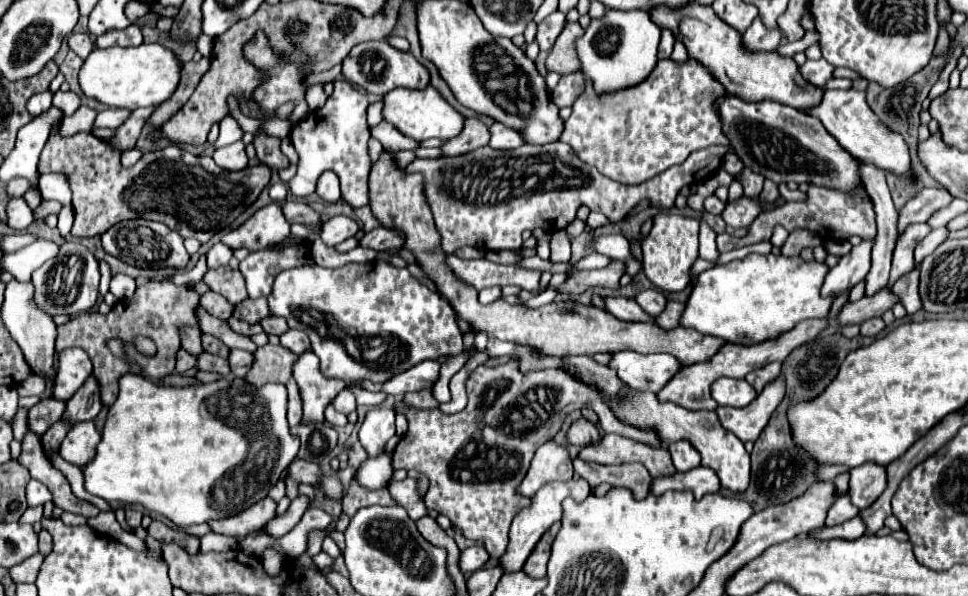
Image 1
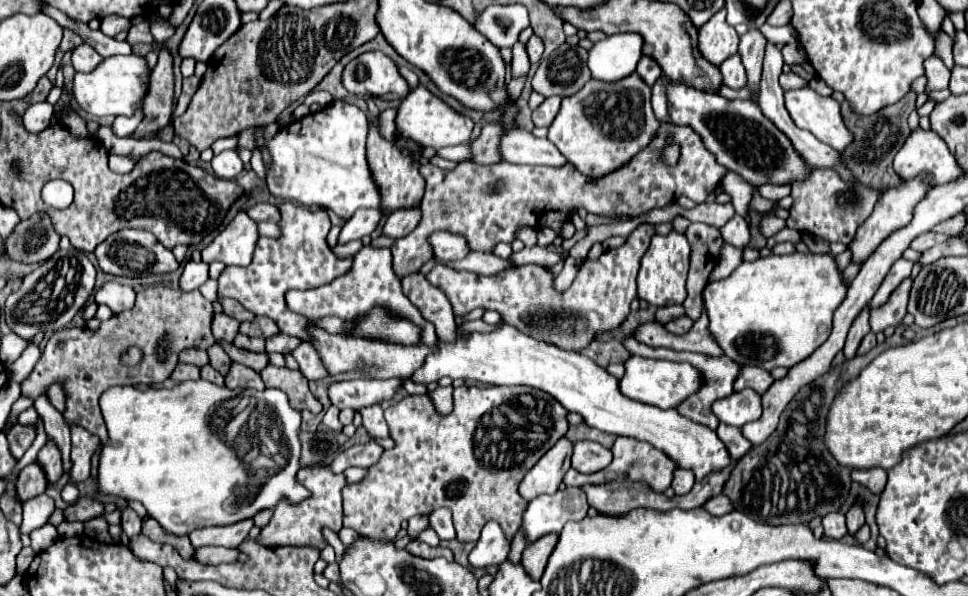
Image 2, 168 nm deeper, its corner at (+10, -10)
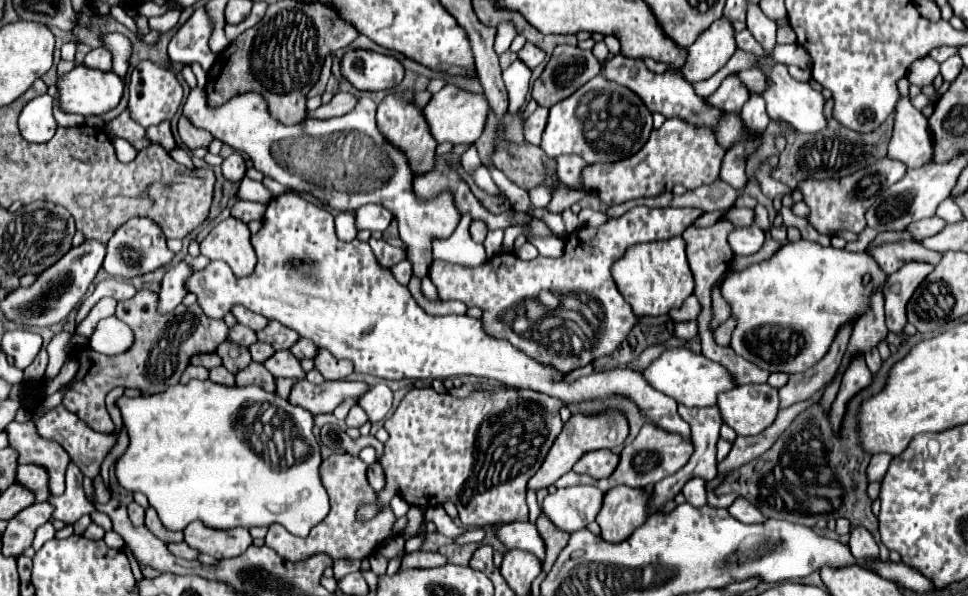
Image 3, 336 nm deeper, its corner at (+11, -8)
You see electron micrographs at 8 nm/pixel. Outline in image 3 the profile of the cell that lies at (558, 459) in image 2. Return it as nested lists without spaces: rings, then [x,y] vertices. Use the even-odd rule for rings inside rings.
[[[606,412],[602,416],[594,416],[594,418],[588,418],[588,416],[572,416],[560,436],[556,438],[554,446],[550,448],[544,464],[540,466],[540,470],[528,480],[528,490],[534,490],[534,492],[540,492],[544,488],[550,488],[560,476],[564,476],[566,472],[572,470],[574,462],[584,454],[584,452],[590,452],[590,450],[600,450],[600,448],[614,448],[614,446],[622,446],[622,442],[626,440],[628,436],[628,422],[626,418],[620,414],[620,412]]]

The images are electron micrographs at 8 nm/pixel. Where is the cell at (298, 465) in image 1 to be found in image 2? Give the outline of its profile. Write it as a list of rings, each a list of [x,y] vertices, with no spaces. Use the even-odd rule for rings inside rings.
[[[327,464],[307,466],[299,470],[299,482],[311,492],[311,500],[307,500],[307,504],[299,504],[299,508],[287,502],[279,504],[279,508],[275,508],[273,512],[271,522],[257,536],[257,542],[261,542],[263,546],[311,546],[323,550],[327,546],[323,528],[329,528],[335,534],[343,528],[341,490],[347,486],[345,474],[333,474]]]

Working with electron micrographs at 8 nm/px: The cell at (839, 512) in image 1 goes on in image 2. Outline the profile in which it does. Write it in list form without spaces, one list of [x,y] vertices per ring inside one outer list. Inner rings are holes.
[[[831,512],[831,516],[823,518],[823,528],[825,528],[825,536],[829,538],[843,538],[847,534],[847,526],[845,526],[845,514],[843,512]]]

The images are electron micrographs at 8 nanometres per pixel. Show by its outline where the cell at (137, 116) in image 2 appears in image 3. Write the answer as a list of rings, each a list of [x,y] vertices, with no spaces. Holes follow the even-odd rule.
[[[142,60],[130,74],[130,100],[128,100],[128,110],[130,110],[130,118],[148,128],[148,126],[156,126],[162,120],[170,120],[178,106],[182,104],[182,86],[176,80],[176,76],[172,72],[166,72],[164,68],[160,68],[158,64],[154,64],[152,60]]]

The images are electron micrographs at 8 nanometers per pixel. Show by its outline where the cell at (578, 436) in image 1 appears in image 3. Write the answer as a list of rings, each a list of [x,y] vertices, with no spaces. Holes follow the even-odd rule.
[[[592,450],[592,452],[586,452],[574,464],[572,470],[594,478],[606,478],[608,474],[614,472],[616,466],[618,466],[618,454],[614,454],[612,450]]]

